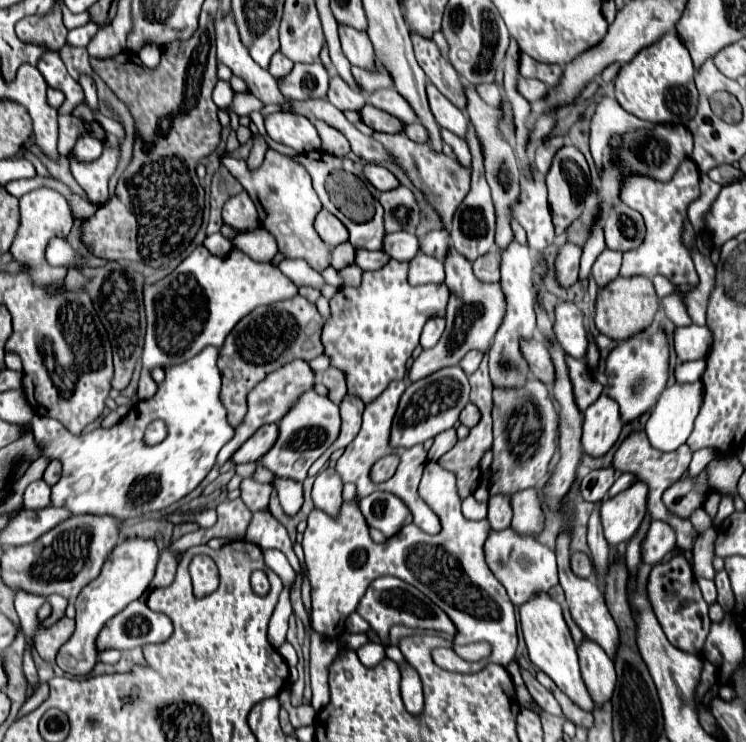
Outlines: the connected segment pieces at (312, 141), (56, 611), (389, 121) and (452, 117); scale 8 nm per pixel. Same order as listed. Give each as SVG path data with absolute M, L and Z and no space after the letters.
M271 113L265 117L265 131L269 139L289 145L299 153L321 149L321 137L311 121L297 113Z
M49 597L49 603L53 605L53 613L49 619L45 619L45 625L53 625L53 621L57 621L59 617L65 615L65 609L69 605L69 601L65 597Z
M365 105L365 109L361 109L361 117L363 121L373 127L375 131L383 131L383 133L401 133L405 129L403 121L397 117L391 117L389 113L373 107L373 105Z
M427 83L427 97L429 97L429 105L431 105L431 111L437 119L437 123L449 131L453 131L455 135L463 137L465 131L467 131L467 117L447 99L443 97L443 93L439 93L439 89L431 83Z

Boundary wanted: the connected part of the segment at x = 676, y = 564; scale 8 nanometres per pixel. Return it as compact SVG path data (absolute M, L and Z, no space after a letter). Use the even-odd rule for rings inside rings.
M675 557L669 563L655 565L649 575L647 593L649 593L653 613L659 619L669 643L685 653L699 655L709 635L711 621L707 615L707 603L701 595L701 589L697 587L693 571L689 571L689 563L683 557Z

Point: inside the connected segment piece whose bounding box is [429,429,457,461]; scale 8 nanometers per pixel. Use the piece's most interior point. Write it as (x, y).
(444, 442)

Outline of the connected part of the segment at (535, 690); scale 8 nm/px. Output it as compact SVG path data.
M521 667L521 677L523 677L525 687L529 689L531 697L535 699L535 703L541 707L541 711L551 713L551 715L561 715L561 707L559 707L559 703L555 701L555 697L551 695L551 691L547 691L547 689L535 679L533 673L529 673L527 669Z

